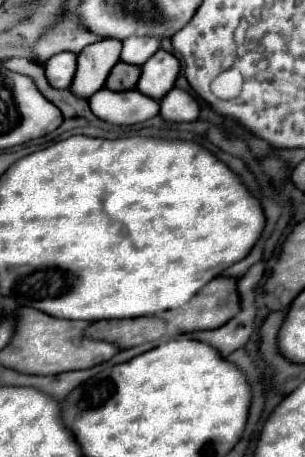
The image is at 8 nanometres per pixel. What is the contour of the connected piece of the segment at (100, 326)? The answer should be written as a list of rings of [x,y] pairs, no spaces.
[[[214,278],[210,284],[206,284],[198,296],[194,296],[188,304],[176,308],[176,310],[168,310],[162,312],[158,316],[152,318],[134,318],[134,320],[104,320],[104,322],[94,322],[84,330],[84,336],[94,338],[94,340],[102,340],[102,342],[110,342],[114,346],[118,346],[120,350],[138,346],[142,342],[150,342],[150,340],[158,340],[162,336],[178,336],[184,332],[196,332],[196,330],[214,330],[220,328],[222,324],[226,324],[236,312],[238,312],[238,292],[236,292],[236,280],[234,278]]]

